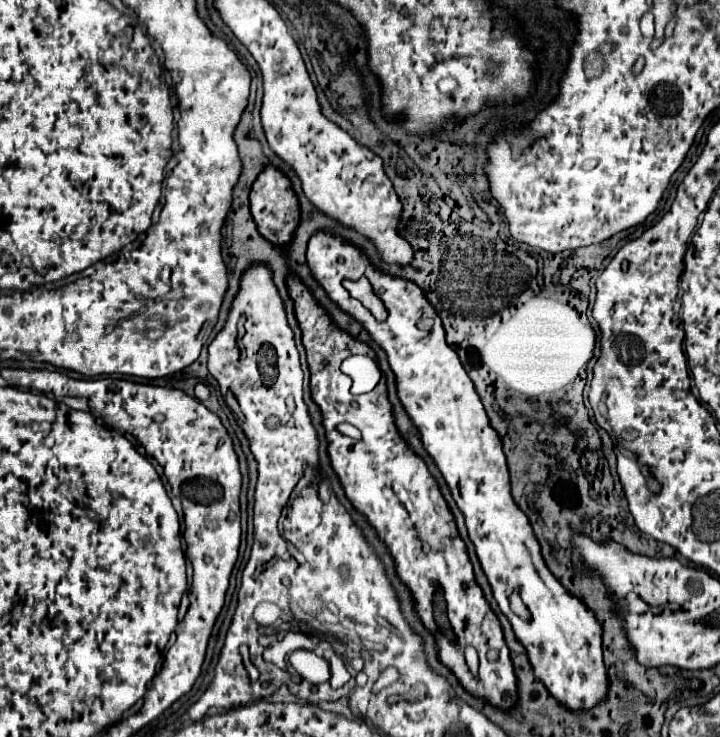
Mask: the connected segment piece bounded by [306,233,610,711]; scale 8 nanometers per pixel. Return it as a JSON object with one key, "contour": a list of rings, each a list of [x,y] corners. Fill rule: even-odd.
{"contour":[[[316,233],[308,243],[306,261],[310,273],[318,279],[326,295],[344,313],[354,317],[386,351],[396,377],[398,399],[420,431],[424,449],[434,459],[466,519],[468,537],[476,547],[476,555],[492,587],[494,599],[500,611],[508,617],[516,639],[524,645],[536,679],[540,679],[548,693],[568,711],[590,711],[598,707],[608,697],[610,689],[610,679],[602,663],[602,629],[596,617],[576,597],[568,595],[544,565],[528,517],[518,509],[510,495],[508,467],[500,437],[492,429],[474,383],[464,371],[456,351],[446,343],[442,321],[434,307],[430,307],[418,285],[378,273],[360,249],[344,243],[340,237]],[[360,277],[368,277],[372,283],[388,283],[386,309],[390,315],[384,323],[378,323],[370,311],[342,287],[344,279],[358,281]],[[424,319],[434,321],[430,331],[416,327],[418,321]],[[514,591],[518,591],[520,601],[526,607],[524,615],[518,615],[510,607],[508,595]]]}

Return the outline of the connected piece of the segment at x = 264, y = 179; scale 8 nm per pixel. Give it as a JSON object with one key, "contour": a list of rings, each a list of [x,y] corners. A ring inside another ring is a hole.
{"contour":[[[266,167],[252,185],[250,207],[252,207],[252,217],[258,225],[258,231],[268,241],[276,245],[286,245],[292,239],[290,235],[294,235],[294,229],[298,227],[298,221],[300,221],[300,209],[298,209],[298,199],[292,191],[292,185],[284,173],[280,173],[274,167]]]}

